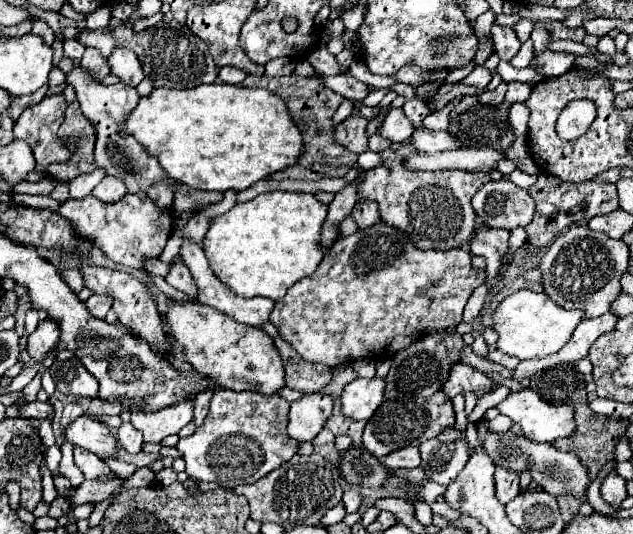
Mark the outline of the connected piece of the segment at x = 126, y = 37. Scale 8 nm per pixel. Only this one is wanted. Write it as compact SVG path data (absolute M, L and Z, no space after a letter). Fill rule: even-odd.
M176 20L170 22L158 22L156 26L134 32L132 26L120 26L120 28L102 28L102 30L82 30L80 38L84 46L98 48L104 58L108 58L114 48L130 48L138 60L144 66L146 76L154 82L154 88L196 88L200 84L212 84L218 78L218 66L214 64L208 46L194 36L186 24L180 24ZM106 46L106 48L104 48Z

